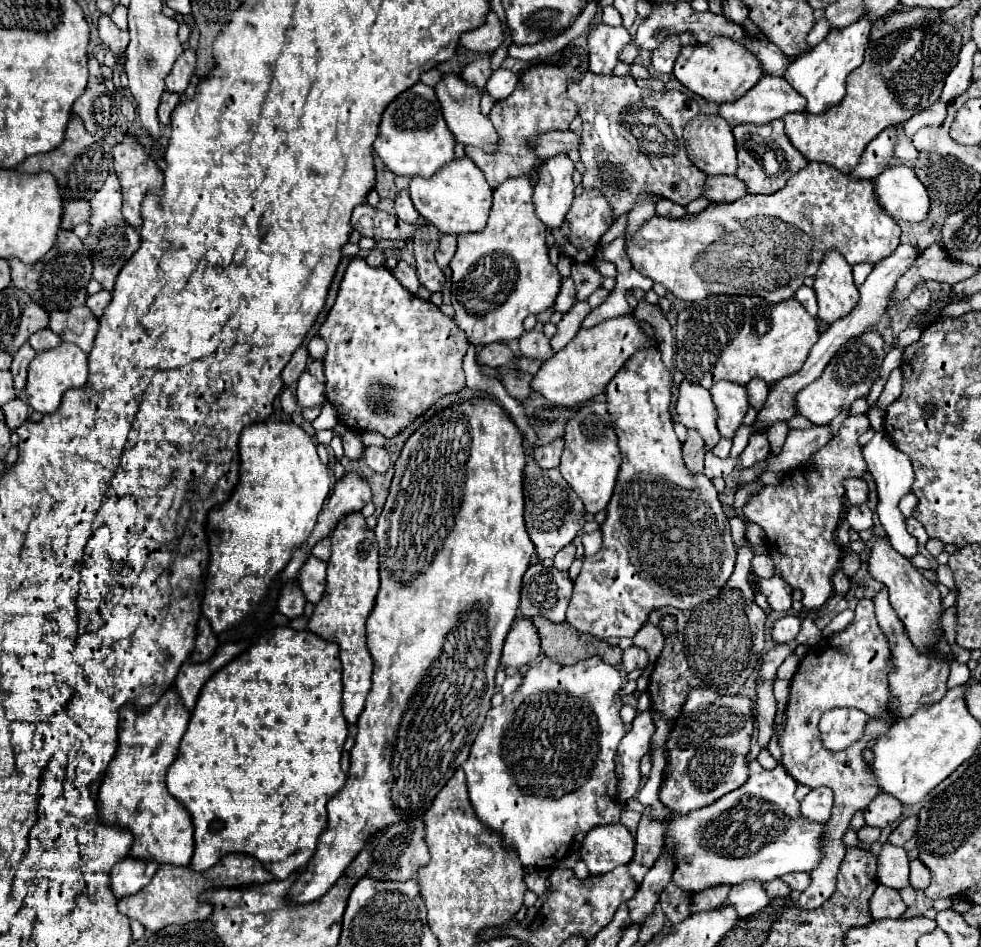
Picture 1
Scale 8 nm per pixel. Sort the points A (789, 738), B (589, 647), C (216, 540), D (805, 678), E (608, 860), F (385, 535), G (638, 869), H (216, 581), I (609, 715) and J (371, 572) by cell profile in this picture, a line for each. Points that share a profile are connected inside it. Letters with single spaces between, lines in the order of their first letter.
A D
B
C H
E
F
G
I
J

